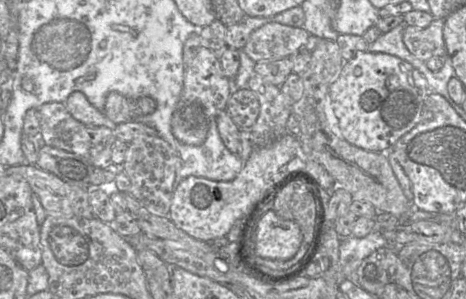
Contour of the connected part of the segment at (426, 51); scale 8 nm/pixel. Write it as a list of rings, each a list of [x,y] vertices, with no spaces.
[[[434,19],[426,28],[405,26],[403,42],[416,58],[426,62],[432,57],[446,56],[443,37],[444,19]]]

